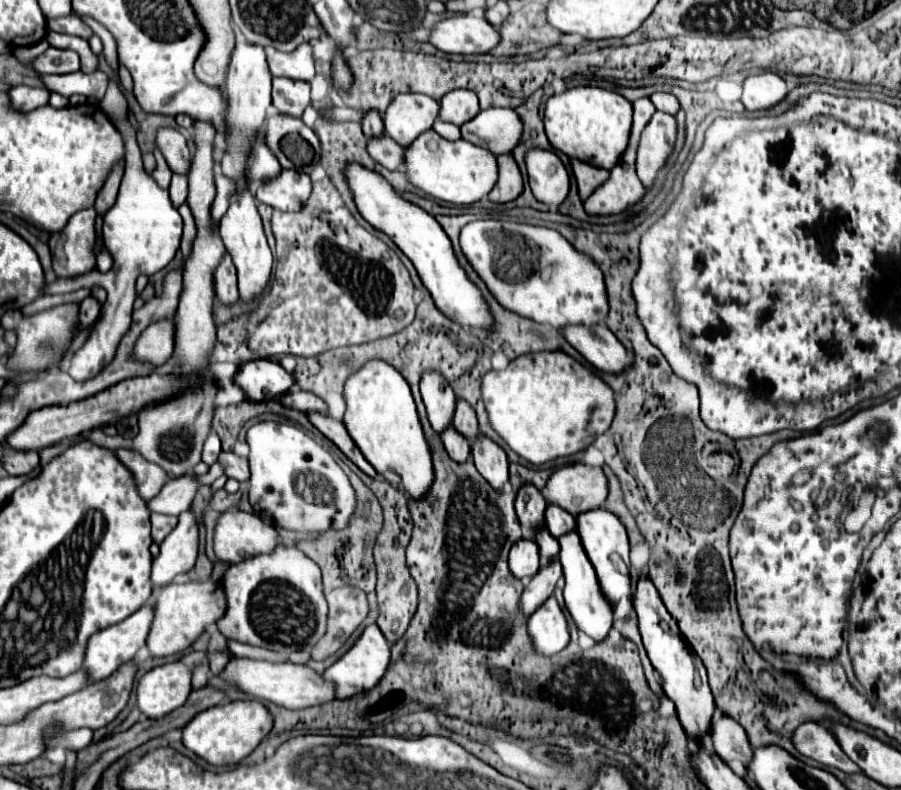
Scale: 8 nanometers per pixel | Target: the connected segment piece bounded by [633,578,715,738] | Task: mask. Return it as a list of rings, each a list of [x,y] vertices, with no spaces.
[[[641,578],[637,582],[633,604],[635,604],[637,618],[639,618],[639,630],[641,630],[641,636],[643,636],[647,656],[649,656],[653,668],[663,678],[665,696],[675,702],[681,726],[685,728],[687,736],[689,738],[701,738],[709,730],[711,714],[715,710],[703,662],[697,658],[693,648],[687,646],[685,638],[681,636],[681,630],[679,630],[677,622],[673,620],[673,616],[663,606],[655,586],[649,584],[649,578]]]

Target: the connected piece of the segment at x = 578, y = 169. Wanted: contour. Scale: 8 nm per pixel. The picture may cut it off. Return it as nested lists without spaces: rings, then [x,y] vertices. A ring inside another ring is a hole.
[[[571,158],[571,168],[573,168],[575,180],[577,180],[577,188],[579,188],[581,200],[587,200],[587,196],[597,186],[601,186],[607,180],[607,176],[609,176],[607,170],[597,168],[597,166],[589,166],[587,162],[581,162],[577,158]]]

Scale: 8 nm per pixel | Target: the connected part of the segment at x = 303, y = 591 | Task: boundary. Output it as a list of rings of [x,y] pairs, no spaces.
[[[279,544],[269,554],[259,554],[233,564],[221,586],[227,594],[227,610],[217,628],[227,638],[277,652],[311,650],[325,634],[327,602],[321,588],[319,566],[297,546]]]

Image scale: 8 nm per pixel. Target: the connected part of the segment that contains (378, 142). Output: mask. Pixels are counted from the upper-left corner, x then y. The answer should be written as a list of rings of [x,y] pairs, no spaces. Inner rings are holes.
[[[387,134],[377,136],[377,138],[367,138],[365,150],[377,164],[381,164],[385,168],[389,168],[389,170],[399,170],[401,168],[403,148],[397,146]]]

